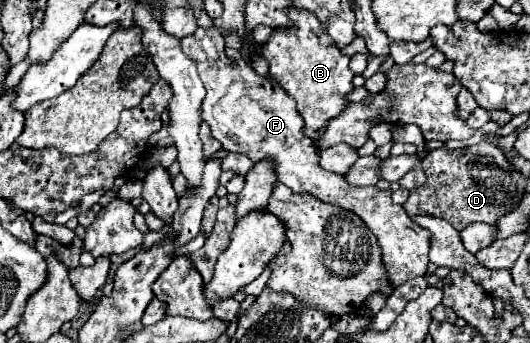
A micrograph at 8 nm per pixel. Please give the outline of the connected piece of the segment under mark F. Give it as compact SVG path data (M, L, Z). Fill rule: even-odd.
M198 27L180 43L184 55L196 63L200 79L208 91L202 105L202 119L210 125L212 137L216 137L226 151L244 153L252 161L272 157L276 161L278 181L292 191L310 193L320 201L354 211L378 237L382 261L386 263L392 287L426 273L430 231L418 227L400 205L394 205L390 191L382 191L378 187L354 187L346 183L344 175L322 171L322 167L318 167L318 147L314 147L314 139L304 135L304 119L298 115L294 99L290 99L278 83L256 75L244 59L234 61L226 57L224 39L216 29Z

